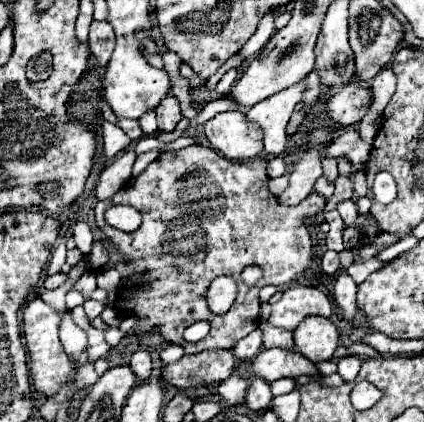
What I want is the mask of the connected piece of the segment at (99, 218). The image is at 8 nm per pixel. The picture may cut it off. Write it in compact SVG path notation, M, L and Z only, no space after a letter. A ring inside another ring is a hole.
M190 145L180 151L168 151L162 153L156 161L152 161L138 177L136 181L126 183L114 197L100 201L96 205L96 225L106 231L106 237L112 239L112 243L132 261L132 269L154 269L158 279L152 283L152 287L142 285L130 285L126 289L124 303L118 303L118 311L124 315L136 315L142 329L152 329L152 325L160 327L160 335L166 343L182 345L186 353L200 353L204 349L224 347L230 349L238 339L246 337L258 327L258 315L260 315L260 299L258 291L264 285L288 285L294 275L306 271L312 265L312 241L308 235L308 229L304 225L304 219L310 215L316 215L324 209L326 199L322 195L310 193L298 207L286 207L278 203L278 199L268 191L268 175L266 175L266 161L256 157L248 159L248 163L230 161L222 155L218 155L210 147L202 145ZM110 205L132 205L142 213L142 225L134 233L122 233L114 227L110 227L104 219L104 211ZM248 265L258 265L264 275L256 287L248 287L240 281L240 273ZM216 275L230 275L238 281L238 301L232 305L232 309L226 315L214 315L208 311L206 305L206 291ZM196 321L208 321L210 333L198 341L188 343L182 339L182 333L186 327L190 327Z

